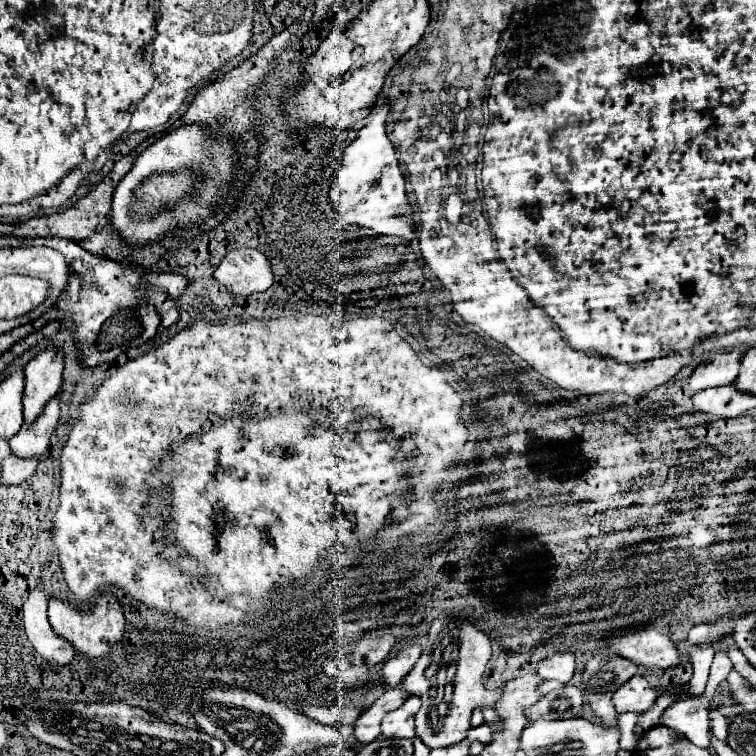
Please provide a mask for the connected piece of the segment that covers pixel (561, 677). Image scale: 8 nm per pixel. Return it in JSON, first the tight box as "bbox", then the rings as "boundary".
{"bbox":[538,653,574,683],"boundary":[[[552,653],[538,663],[538,675],[542,679],[556,679],[560,683],[568,683],[574,675],[574,655],[572,653]]]}

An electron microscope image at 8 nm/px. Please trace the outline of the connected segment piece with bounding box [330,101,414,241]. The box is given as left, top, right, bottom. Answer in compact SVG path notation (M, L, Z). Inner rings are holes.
M384 101L370 123L358 131L358 137L346 147L342 163L330 185L330 203L336 213L338 229L360 225L372 229L376 235L400 235L408 241L414 239L412 207L404 189L394 147L386 137L386 119L392 111L392 101Z

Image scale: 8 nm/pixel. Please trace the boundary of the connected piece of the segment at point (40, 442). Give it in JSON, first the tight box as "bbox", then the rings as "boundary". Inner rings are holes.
{"bbox":[10,395,60,459],"boundary":[[[58,395],[54,397],[54,401],[50,401],[50,405],[46,405],[46,409],[42,411],[42,417],[38,417],[38,421],[34,421],[34,425],[30,425],[30,429],[26,429],[26,425],[20,429],[18,437],[10,439],[10,449],[18,459],[40,459],[48,445],[50,445],[50,437],[54,433],[54,427],[58,423],[60,417],[60,407],[58,407]]]}

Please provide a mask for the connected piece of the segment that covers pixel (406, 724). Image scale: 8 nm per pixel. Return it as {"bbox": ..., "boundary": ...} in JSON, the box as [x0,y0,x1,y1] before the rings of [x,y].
{"bbox":[382,695,420,737],"boundary":[[[412,695],[402,705],[402,709],[396,709],[394,713],[388,713],[388,717],[382,721],[382,737],[414,737],[414,715],[420,709],[420,697]]]}

